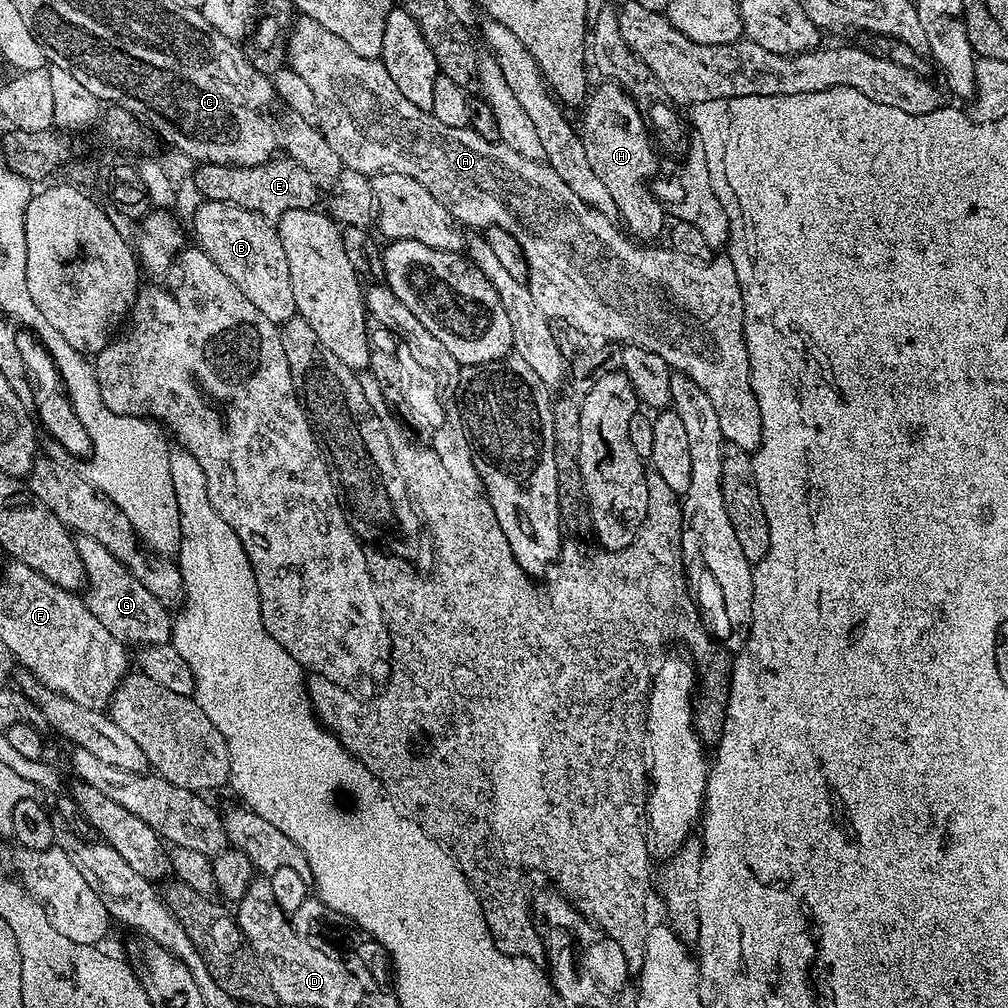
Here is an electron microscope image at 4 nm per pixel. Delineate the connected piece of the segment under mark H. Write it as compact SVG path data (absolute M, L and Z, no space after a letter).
M600 82L587 97L582 111L584 128L581 127L579 133L585 144L587 161L614 198L618 217L624 220L627 235L637 241L654 239L664 228L664 208L648 185L648 179L656 168L656 156L648 141L645 117L644 120L640 117L641 109L619 84Z

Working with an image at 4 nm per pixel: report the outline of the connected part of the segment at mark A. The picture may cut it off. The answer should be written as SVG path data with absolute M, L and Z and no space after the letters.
M300 16L291 25L290 31L286 36L287 63L301 78L306 78L310 90L314 90L314 98L318 98L318 106L320 107L318 127L323 132L326 142L330 142L334 154L338 154L338 158L343 162L348 172L365 174L397 172L398 174L406 174L410 178L414 178L414 182L426 186L426 190L430 190L430 194L434 194L434 198L438 198L438 202L442 202L442 206L446 206L446 210L452 215L453 220L461 225L467 226L469 229L472 227L472 230L501 228L510 234L514 234L514 238L518 238L518 246L522 246L522 254L528 263L527 286L530 294L534 294L534 302L538 302L538 306L542 306L542 310L549 318L556 322L565 320L570 327L577 328L578 331L585 332L588 336L597 336L600 340L624 340L623 342L637 344L654 354L658 354L668 363L669 368L677 373L689 376L694 382L698 382L698 386L702 386L702 390L706 390L706 398L710 398L710 402L714 406L714 414L718 414L718 426L722 426L725 441L746 450L749 454L755 453L756 449L760 447L760 411L758 410L758 398L752 389L752 371L748 361L748 347L744 341L742 290L738 286L738 274L734 274L732 260L727 254L713 255L711 259L705 262L704 260L690 258L686 254L678 254L671 246L664 246L652 256L652 264L656 267L656 272L648 272L647 254L636 252L635 246L637 247L637 245L619 227L617 227L618 229L615 228L614 220L599 213L586 202L582 202L578 195L574 194L570 187L558 178L558 174L549 164L526 158L522 154L510 150L503 142L482 138L471 126L451 128L445 126L443 122L438 122L438 118L434 118L431 112L414 106L414 102L409 102L402 94L402 90L398 90L398 86L394 86L394 78L390 78L383 60L371 60L370 58L362 58L362 54L354 54L354 50L350 50L350 46L346 46L346 42L342 42L342 38L338 38L338 34L330 34L330 30L326 30L326 26L314 22L310 17Z

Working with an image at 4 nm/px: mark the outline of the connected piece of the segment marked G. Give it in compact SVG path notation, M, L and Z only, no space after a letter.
M80 536L76 540L76 548L80 551L80 557L84 563L86 593L88 592L86 603L90 614L94 614L94 618L98 618L98 622L102 622L102 626L106 626L106 630L110 630L110 634L114 634L114 638L118 638L125 646L169 643L172 638L173 621L169 609L164 608L162 602L158 602L158 598L154 598L154 594L150 594L150 590L146 590L146 586L142 586L142 582L138 582L138 578L130 574L128 567L120 564L118 558L114 558L114 554L110 554L110 550L106 550L106 546L98 542L98 538Z

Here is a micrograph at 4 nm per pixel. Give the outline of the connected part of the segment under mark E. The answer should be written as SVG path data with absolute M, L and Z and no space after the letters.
M273 158L253 168L233 164L200 164L197 169L196 188L203 199L242 206L259 216L267 216L273 222L286 214L286 210L316 208L318 204L316 180L306 170L302 170L298 162L287 158Z

